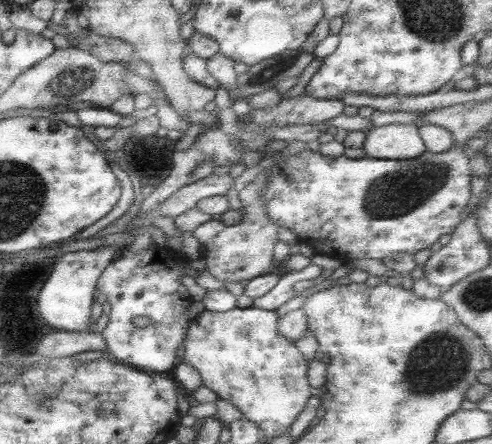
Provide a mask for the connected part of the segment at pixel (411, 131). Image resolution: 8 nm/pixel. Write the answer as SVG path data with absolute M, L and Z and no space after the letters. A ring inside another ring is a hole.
M386 124L372 128L366 135L362 148L368 158L407 160L427 150L420 137L419 127L415 125Z

